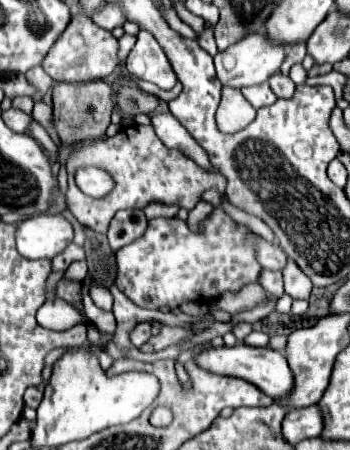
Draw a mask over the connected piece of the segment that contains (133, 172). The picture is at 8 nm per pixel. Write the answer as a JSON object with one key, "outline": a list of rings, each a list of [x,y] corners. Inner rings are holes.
{"outline":[[[133,126],[133,128],[127,128],[127,132],[125,132],[125,128],[123,128],[123,130],[121,130],[117,136],[113,136],[113,138],[107,138],[107,136],[105,136],[105,138],[101,138],[101,140],[97,140],[97,142],[81,142],[81,144],[77,144],[77,146],[71,150],[71,154],[69,154],[67,174],[69,174],[67,206],[69,206],[71,214],[79,220],[79,224],[83,224],[83,226],[95,230],[97,234],[105,234],[105,230],[107,230],[107,226],[109,226],[109,222],[111,222],[111,218],[113,218],[113,214],[115,214],[117,210],[123,210],[123,208],[145,208],[151,200],[161,200],[161,202],[167,202],[167,204],[179,204],[181,208],[191,210],[191,208],[201,200],[201,196],[203,196],[205,190],[215,188],[215,190],[223,192],[225,186],[227,186],[227,180],[225,180],[223,174],[209,172],[209,170],[201,168],[199,164],[195,164],[193,160],[189,160],[185,154],[181,154],[179,150],[169,150],[169,148],[157,138],[157,134],[153,132],[153,126],[137,126],[137,128]],[[83,166],[97,166],[97,168],[107,170],[107,172],[111,174],[113,182],[115,182],[113,190],[111,190],[107,196],[103,196],[103,198],[91,198],[91,196],[83,194],[83,192],[77,188],[77,184],[75,184],[75,172],[77,172],[77,168],[83,168]]]}

